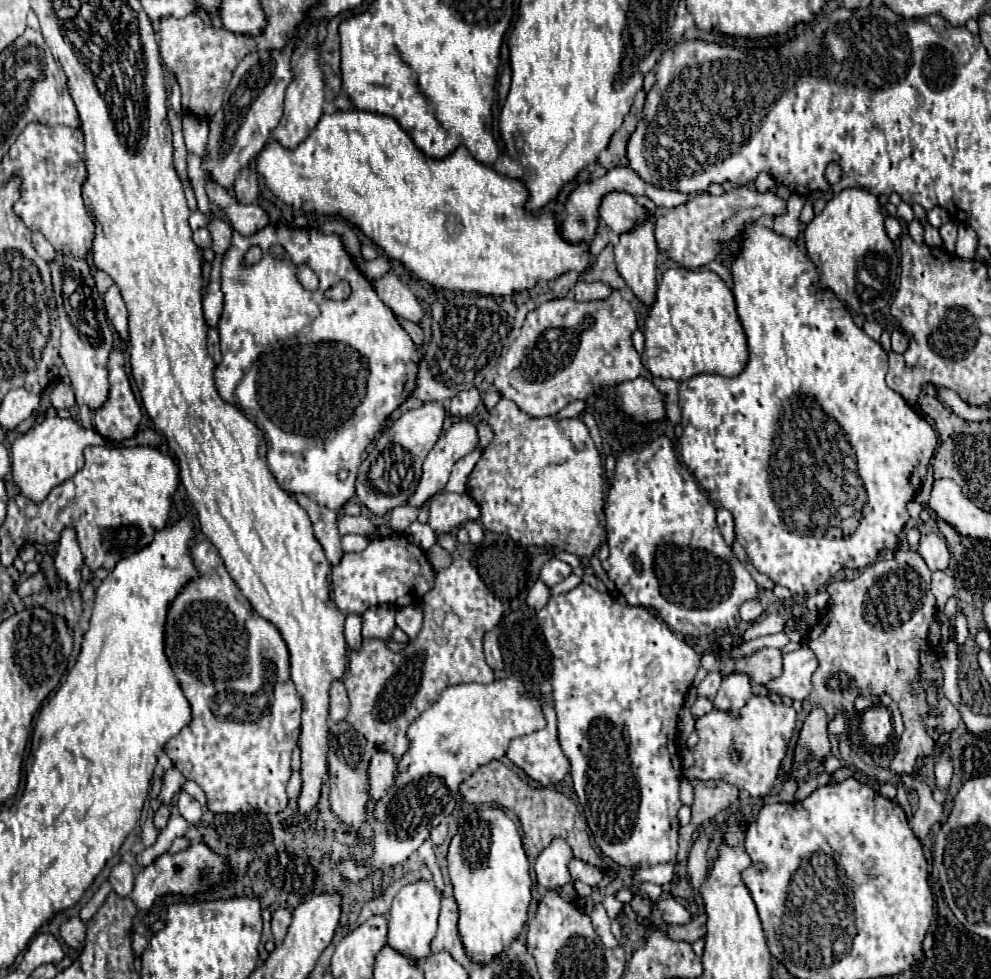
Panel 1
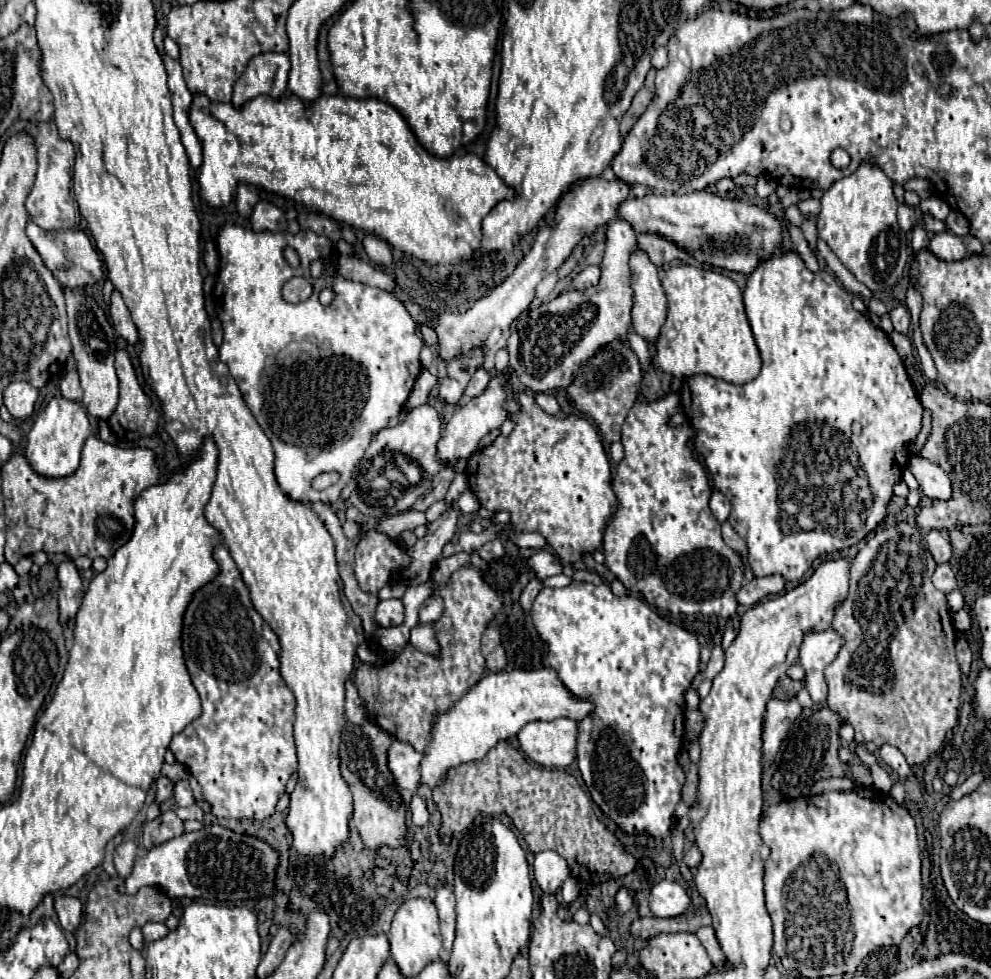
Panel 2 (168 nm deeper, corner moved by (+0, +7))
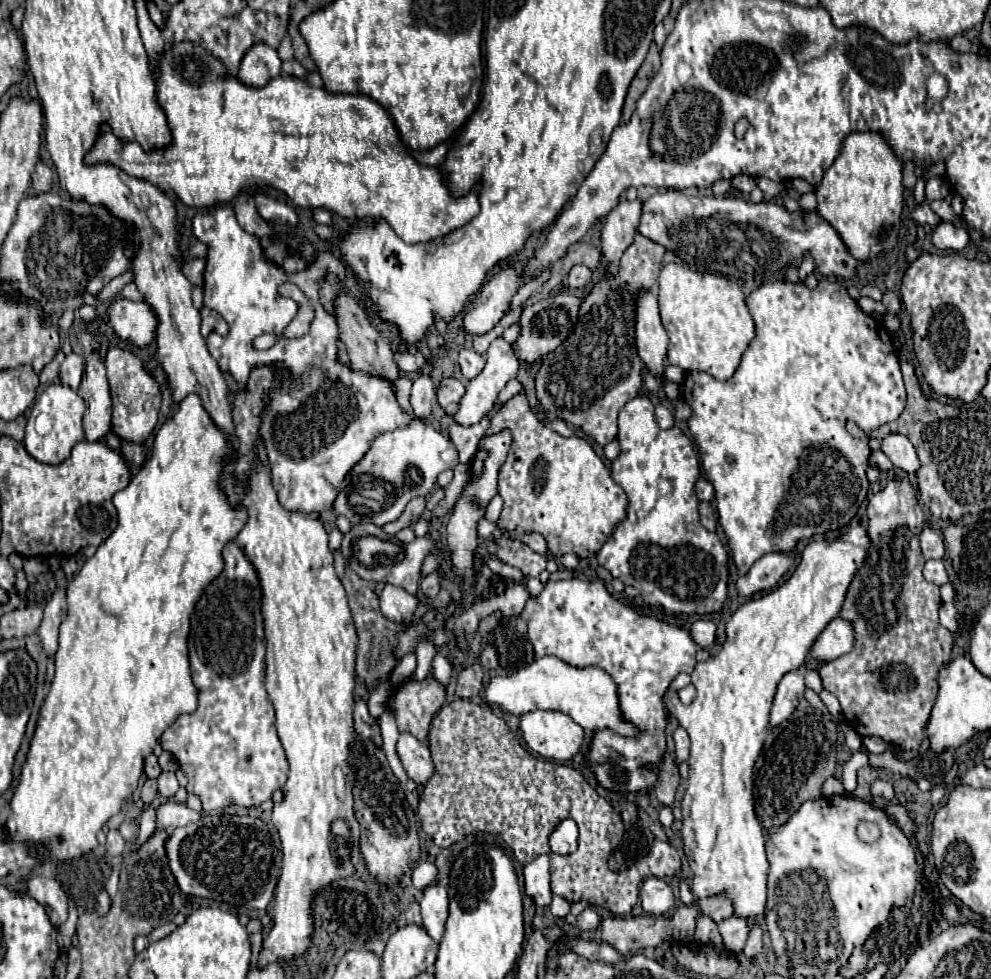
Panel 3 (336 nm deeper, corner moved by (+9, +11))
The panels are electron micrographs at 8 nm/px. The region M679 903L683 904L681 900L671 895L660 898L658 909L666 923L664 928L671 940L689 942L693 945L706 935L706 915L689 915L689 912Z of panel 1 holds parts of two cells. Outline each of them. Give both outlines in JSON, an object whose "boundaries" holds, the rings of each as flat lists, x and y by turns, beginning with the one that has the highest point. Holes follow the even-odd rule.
{"boundaries":[[[671,895,660,898,658,909,666,925,681,926,693,919,693,914,689,915,689,912,687,912,687,910,685,910,679,903,683,904,681,900,676,899]],[[695,914,690,922,685,925,665,925,667,936,676,942,689,942,694,944,699,939,703,939,706,935,706,915]]]}

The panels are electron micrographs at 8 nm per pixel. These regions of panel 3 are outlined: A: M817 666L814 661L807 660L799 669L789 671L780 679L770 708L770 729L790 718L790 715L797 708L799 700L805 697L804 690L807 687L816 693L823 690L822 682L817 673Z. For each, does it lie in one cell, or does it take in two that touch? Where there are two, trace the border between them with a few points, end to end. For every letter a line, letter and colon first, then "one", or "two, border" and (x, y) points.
A: two, border (816, 670), (808, 669), (804, 673), (803, 681), (806, 687)

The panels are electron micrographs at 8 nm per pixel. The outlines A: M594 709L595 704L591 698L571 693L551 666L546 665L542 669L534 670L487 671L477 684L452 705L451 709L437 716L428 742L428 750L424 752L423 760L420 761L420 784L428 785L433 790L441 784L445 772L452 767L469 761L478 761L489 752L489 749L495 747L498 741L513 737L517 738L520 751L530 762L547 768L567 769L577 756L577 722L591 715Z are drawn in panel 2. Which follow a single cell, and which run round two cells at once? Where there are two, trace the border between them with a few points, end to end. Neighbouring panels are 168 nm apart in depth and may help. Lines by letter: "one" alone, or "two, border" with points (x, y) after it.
A: two, border (576, 722), (568, 717), (557, 717), (551, 720), (533, 720), (528, 722), (516, 736)

